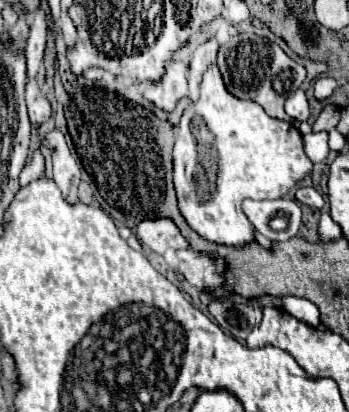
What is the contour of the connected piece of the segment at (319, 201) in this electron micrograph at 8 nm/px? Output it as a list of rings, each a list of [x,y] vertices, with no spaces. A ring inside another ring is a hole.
[[[308,186],[308,188],[298,188],[298,190],[296,190],[296,200],[298,200],[300,204],[312,206],[312,208],[322,208],[322,206],[324,206],[324,198],[322,198],[312,186]]]

